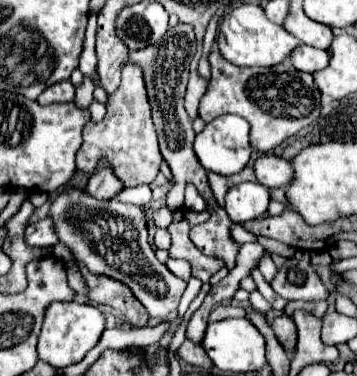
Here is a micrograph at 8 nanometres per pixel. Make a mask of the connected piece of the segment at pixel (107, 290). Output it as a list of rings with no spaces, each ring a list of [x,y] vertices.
[[[74,261],[80,268],[81,273],[86,281],[86,289],[88,289],[88,297],[94,303],[102,303],[102,305],[110,305],[118,311],[122,311],[122,315],[128,319],[128,323],[132,323],[134,327],[144,327],[148,321],[148,311],[144,311],[142,303],[132,295],[132,291],[128,291],[128,287],[124,287],[122,283],[110,279],[110,277],[102,277],[102,275],[92,275],[84,267],[83,263]]]

